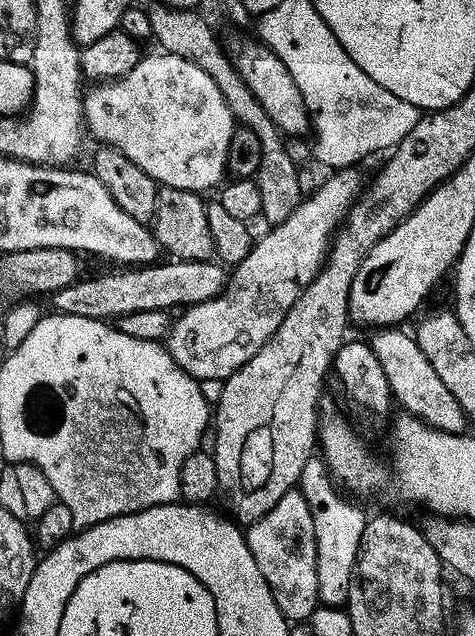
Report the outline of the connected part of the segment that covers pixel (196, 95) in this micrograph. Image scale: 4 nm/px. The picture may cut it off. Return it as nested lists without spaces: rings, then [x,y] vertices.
[[[160,51],[155,54],[143,56],[128,75],[114,81],[99,82],[85,92],[82,98],[85,128],[99,140],[99,144],[120,150],[159,186],[197,193],[210,187],[217,188],[223,182],[234,139],[234,116],[216,83],[200,67],[170,53]]]

